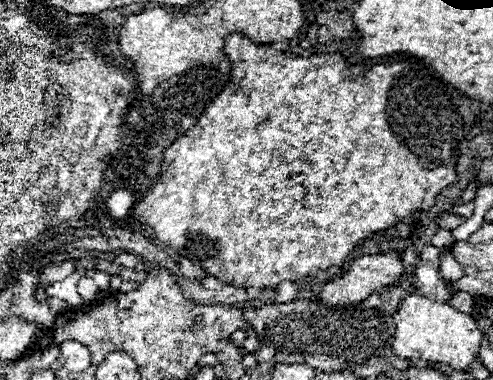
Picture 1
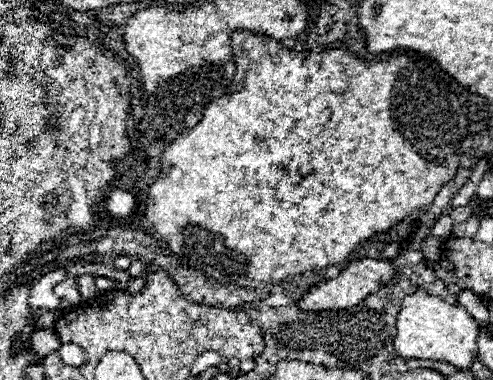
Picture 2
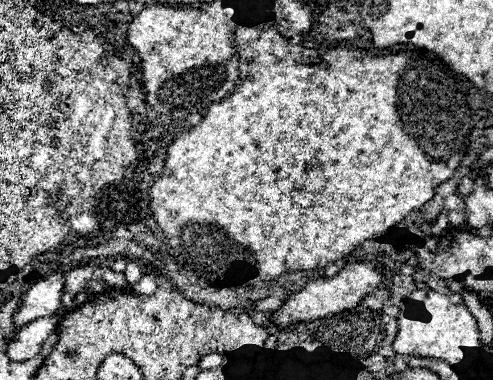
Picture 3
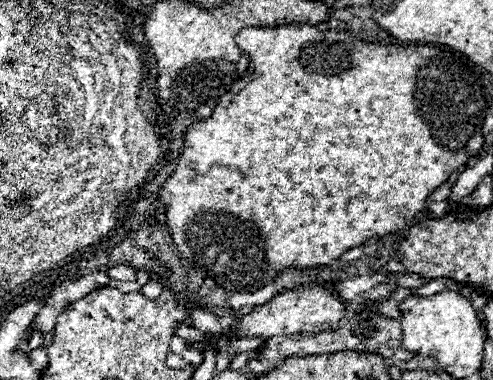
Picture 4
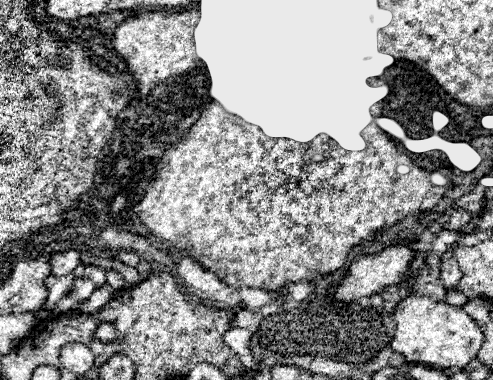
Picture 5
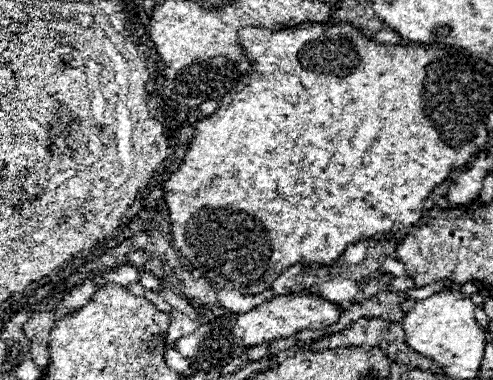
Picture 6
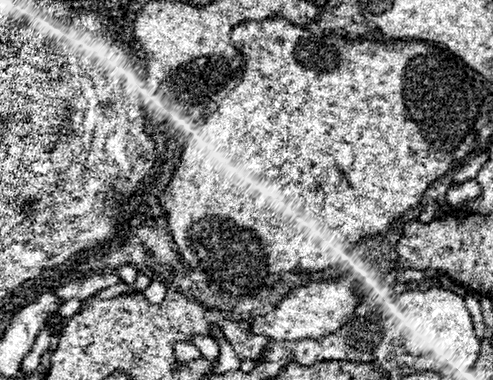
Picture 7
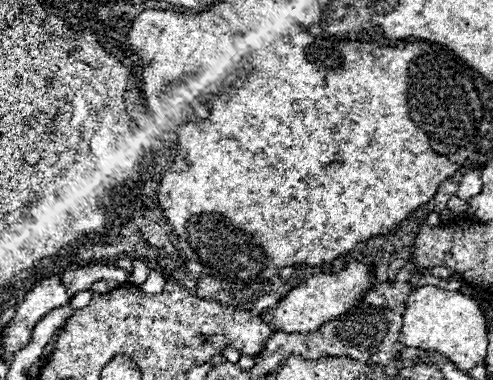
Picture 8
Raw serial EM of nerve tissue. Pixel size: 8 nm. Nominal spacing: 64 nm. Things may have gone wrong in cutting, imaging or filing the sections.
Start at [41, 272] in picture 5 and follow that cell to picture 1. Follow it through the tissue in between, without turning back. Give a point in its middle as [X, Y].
[19, 299]

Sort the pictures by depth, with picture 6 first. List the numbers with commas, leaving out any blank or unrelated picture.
6, 4, 7, 8, 3, 2, 1, 5

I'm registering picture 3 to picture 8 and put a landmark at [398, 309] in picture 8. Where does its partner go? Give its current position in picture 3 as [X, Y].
[393, 313]

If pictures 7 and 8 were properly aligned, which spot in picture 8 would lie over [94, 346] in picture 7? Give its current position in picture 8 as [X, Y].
[95, 339]

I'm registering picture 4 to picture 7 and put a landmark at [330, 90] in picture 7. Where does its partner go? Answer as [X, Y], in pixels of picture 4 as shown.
[334, 93]

